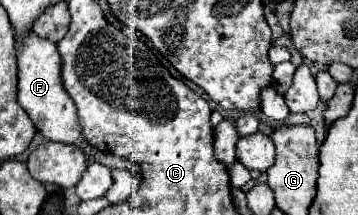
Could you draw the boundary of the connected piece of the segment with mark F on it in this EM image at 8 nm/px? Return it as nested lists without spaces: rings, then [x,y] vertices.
[[[29,30],[23,42],[17,44],[17,60],[19,60],[19,104],[27,110],[37,130],[47,140],[75,144],[85,154],[97,152],[93,146],[87,146],[87,142],[83,142],[83,136],[79,134],[79,120],[75,118],[75,104],[71,96],[67,94],[67,90],[63,88],[63,80],[61,80],[61,54],[57,50],[57,44]]]

